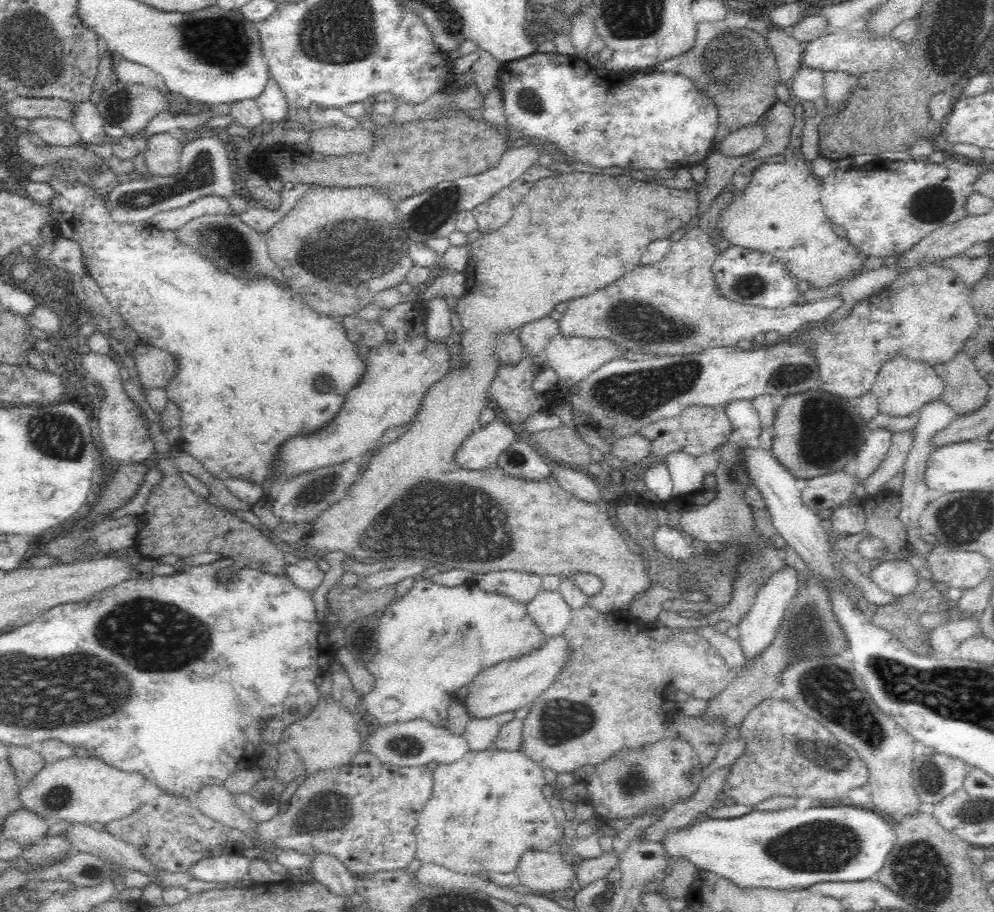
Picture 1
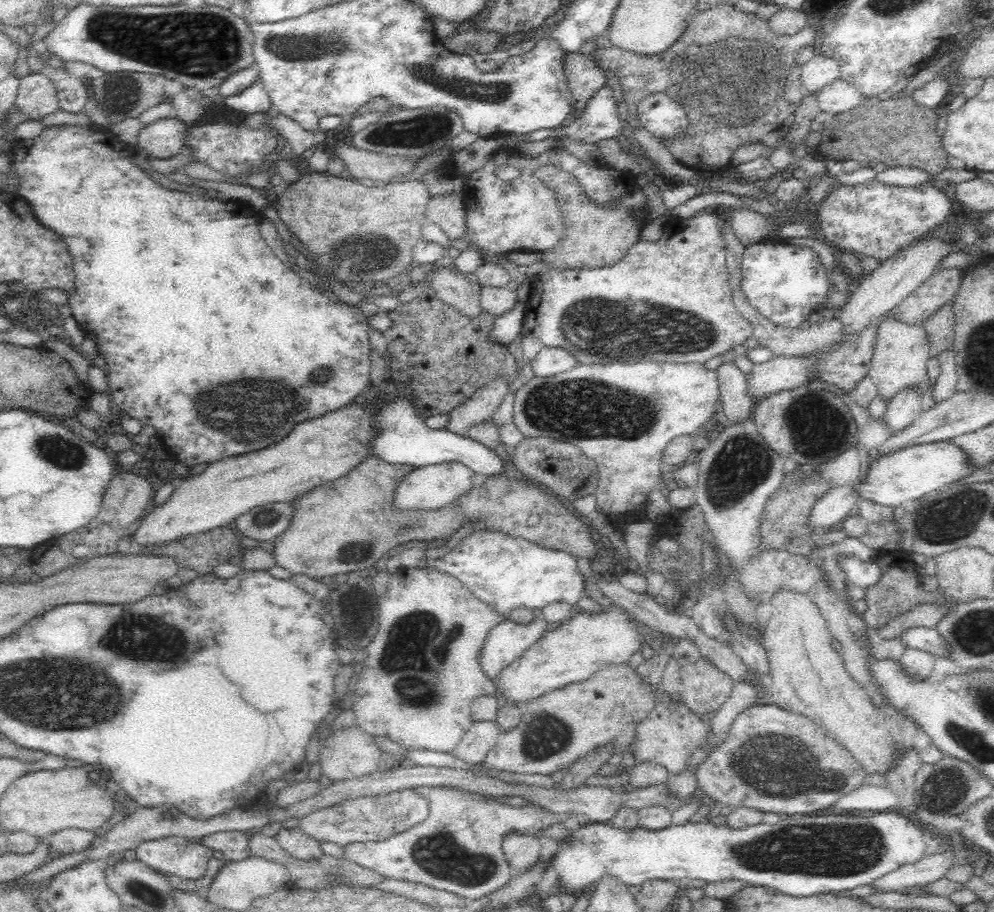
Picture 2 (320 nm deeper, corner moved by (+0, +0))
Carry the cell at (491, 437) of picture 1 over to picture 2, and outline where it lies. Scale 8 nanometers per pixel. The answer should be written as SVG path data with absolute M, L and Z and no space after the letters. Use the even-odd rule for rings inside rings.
M445 462L416 467L410 470L408 474L402 476L402 480L399 480L398 486L394 488L392 509L396 509L396 511L408 509L433 511L452 504L458 497L465 495L474 487L474 482L476 482L476 473L459 462Z

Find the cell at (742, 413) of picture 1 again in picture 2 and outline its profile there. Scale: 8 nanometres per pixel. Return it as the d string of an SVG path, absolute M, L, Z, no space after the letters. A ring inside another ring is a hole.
M722 362L717 368L719 399L722 410L734 424L751 418L756 400L746 395L746 377L733 362Z

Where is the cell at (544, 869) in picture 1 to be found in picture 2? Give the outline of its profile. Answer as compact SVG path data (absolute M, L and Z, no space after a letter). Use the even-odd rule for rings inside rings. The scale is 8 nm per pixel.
M516 832L509 833L502 839L502 852L512 868L526 870L539 861L541 855L540 838Z

